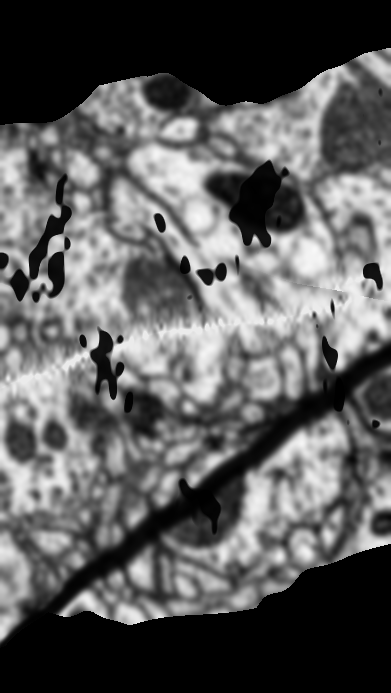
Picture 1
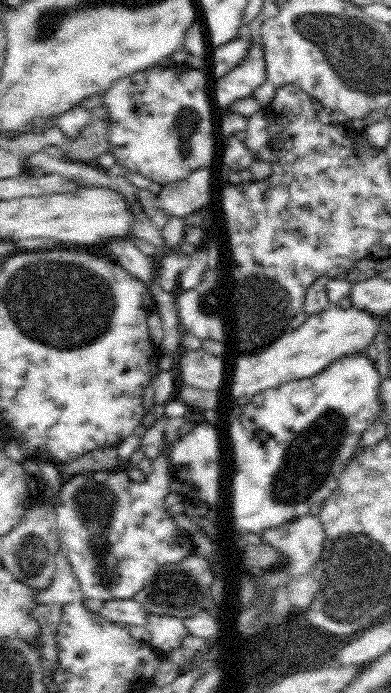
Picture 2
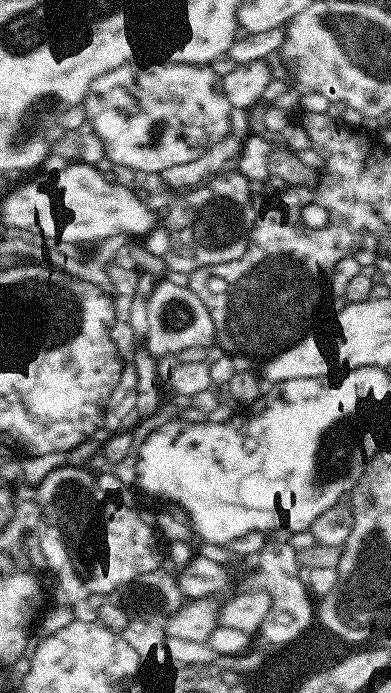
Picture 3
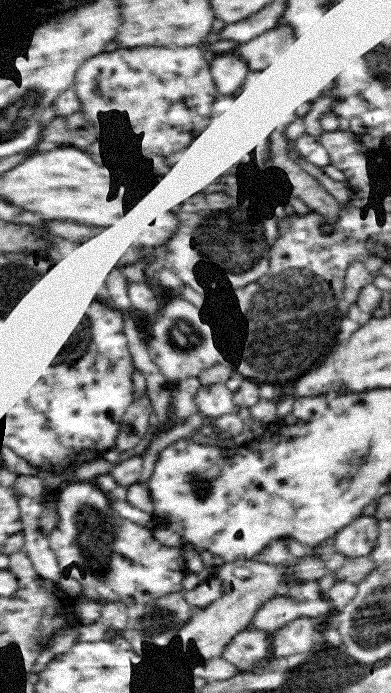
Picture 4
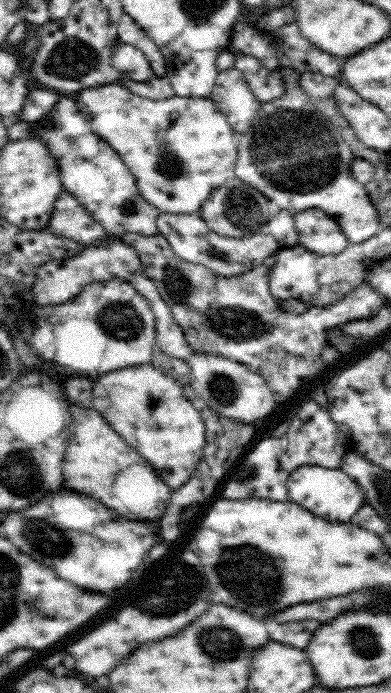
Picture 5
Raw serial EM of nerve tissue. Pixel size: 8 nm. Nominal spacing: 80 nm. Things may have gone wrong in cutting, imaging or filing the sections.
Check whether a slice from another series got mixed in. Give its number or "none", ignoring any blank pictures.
5

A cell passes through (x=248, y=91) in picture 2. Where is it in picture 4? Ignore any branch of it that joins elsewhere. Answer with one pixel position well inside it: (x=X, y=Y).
(x=229, y=75)

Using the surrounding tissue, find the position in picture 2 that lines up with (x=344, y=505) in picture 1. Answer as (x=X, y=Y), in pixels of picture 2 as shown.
(x=5, y=439)

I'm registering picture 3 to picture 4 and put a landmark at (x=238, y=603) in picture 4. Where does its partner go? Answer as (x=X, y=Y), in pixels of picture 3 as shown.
(x=225, y=589)

